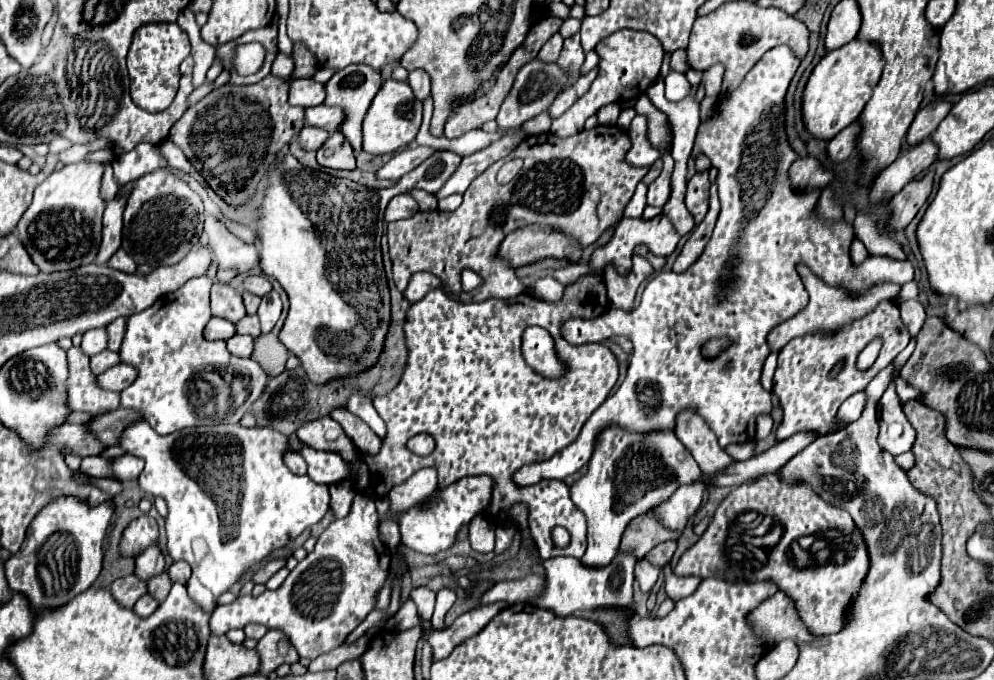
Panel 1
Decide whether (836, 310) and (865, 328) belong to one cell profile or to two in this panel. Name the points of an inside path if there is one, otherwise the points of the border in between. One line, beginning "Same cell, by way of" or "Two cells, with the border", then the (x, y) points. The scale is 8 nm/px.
Two cells, with the border (778, 352), (793, 338), (805, 334), (837, 333), (849, 324), (854, 323), (854, 321), (863, 319), (882, 301), (893, 300)

